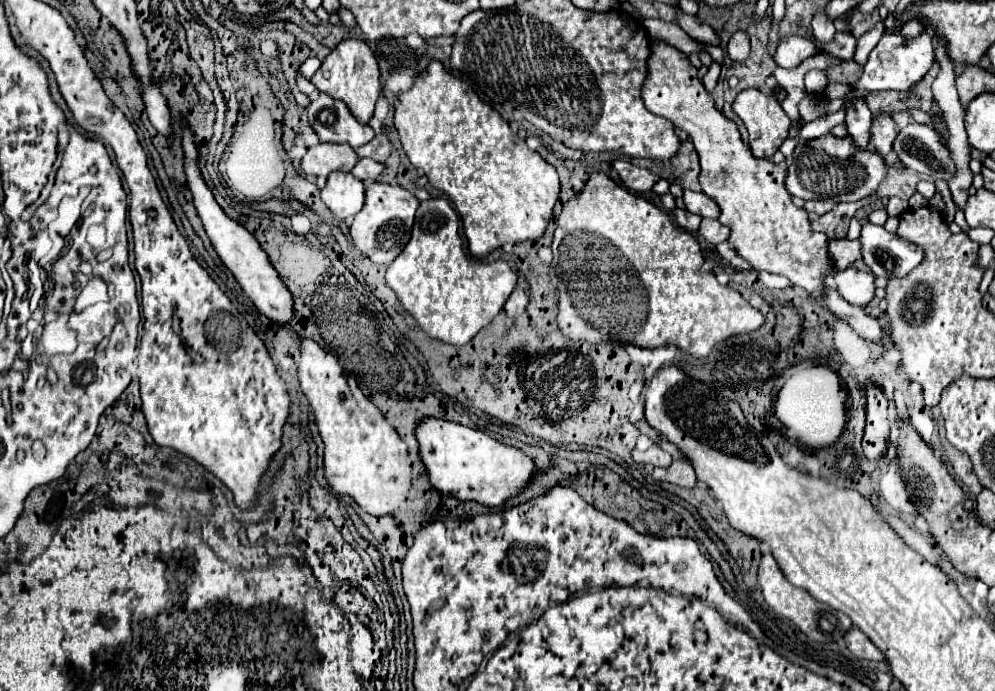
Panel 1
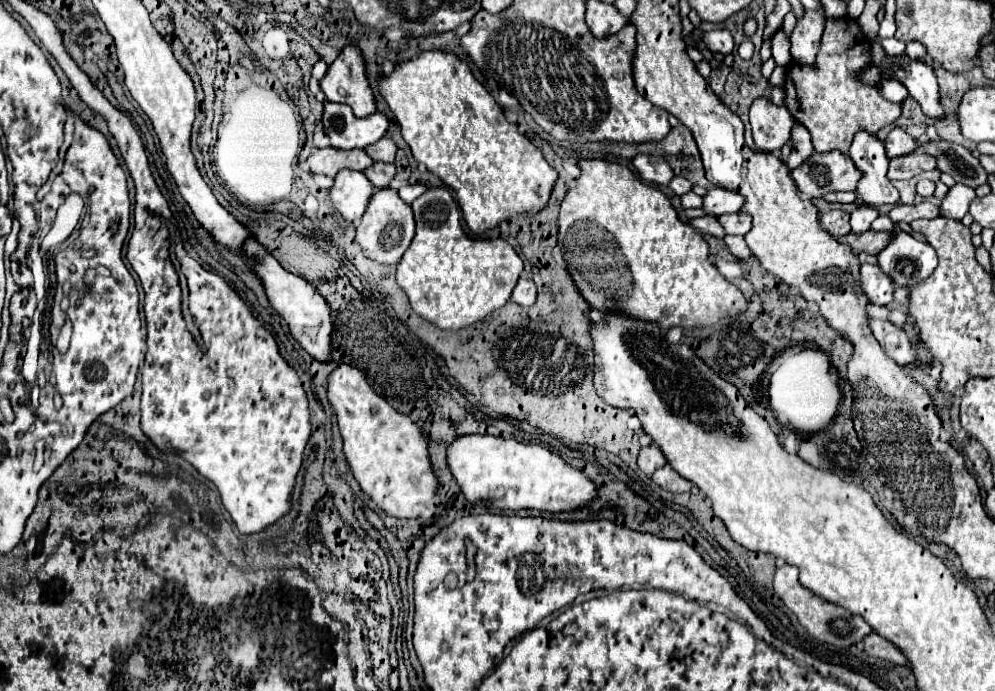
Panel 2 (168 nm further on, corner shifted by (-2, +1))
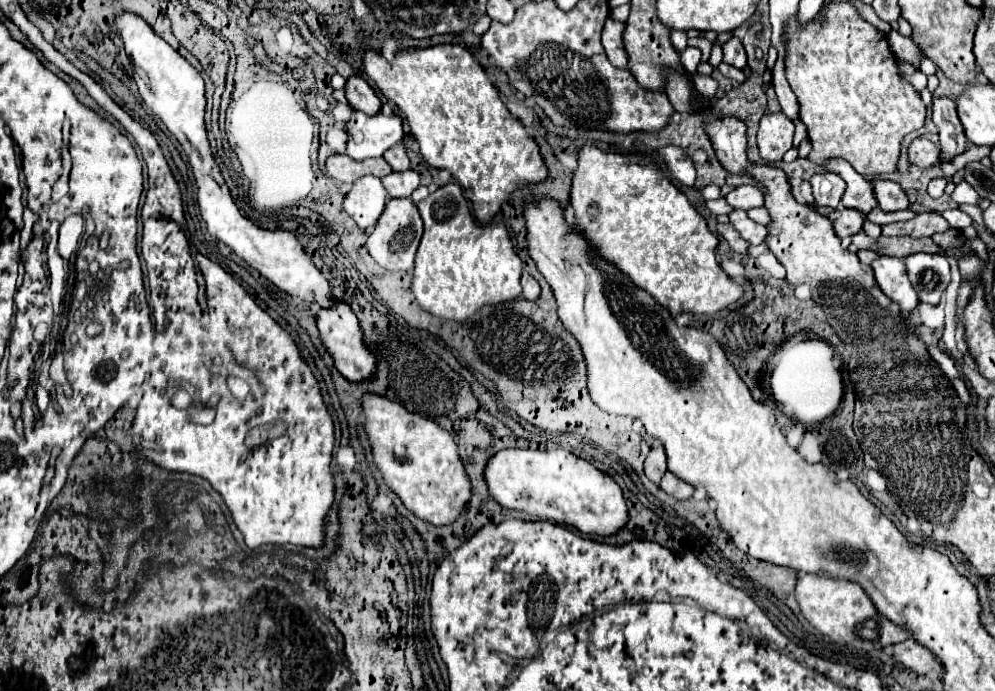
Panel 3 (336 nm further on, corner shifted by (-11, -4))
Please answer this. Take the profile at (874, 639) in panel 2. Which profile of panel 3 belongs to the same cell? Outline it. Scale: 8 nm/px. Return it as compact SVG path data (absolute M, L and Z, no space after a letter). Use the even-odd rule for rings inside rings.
M914 640L892 644L892 656L896 658L896 662L914 670L916 674L928 674L928 672L942 674L942 666L934 658L934 654L930 654L924 646L918 646Z

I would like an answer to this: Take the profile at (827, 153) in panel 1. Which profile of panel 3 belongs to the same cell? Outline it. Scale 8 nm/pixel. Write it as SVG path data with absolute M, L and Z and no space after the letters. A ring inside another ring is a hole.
M834 172L814 174L808 182L814 190L814 200L818 206L830 206L830 208L840 206L840 198L846 190L846 182L838 174Z

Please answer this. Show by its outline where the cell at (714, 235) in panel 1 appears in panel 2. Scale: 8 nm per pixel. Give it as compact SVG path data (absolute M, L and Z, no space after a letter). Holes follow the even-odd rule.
M743 211L729 213L729 215L721 215L721 217L717 217L717 219L719 219L719 223L725 227L727 235L747 235L749 229L753 227L749 213L743 213Z

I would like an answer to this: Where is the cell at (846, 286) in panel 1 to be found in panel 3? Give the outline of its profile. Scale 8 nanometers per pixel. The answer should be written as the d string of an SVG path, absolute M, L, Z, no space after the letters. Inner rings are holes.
M880 256L878 260L872 262L874 276L882 292L900 306L902 312L910 312L918 304L918 296L906 276L904 262L900 258L890 258L890 256Z

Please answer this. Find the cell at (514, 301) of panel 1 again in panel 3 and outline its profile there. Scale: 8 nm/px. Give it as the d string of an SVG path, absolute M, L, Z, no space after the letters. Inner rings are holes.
M528 272L522 274L522 296L530 302L538 300L538 296L540 296L540 284Z

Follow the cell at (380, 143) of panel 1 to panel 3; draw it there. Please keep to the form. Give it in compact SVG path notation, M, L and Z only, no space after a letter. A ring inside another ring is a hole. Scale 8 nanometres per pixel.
M402 144L392 146L392 150L386 150L384 160L392 166L392 170L408 170L410 168L410 160L406 156L406 150Z

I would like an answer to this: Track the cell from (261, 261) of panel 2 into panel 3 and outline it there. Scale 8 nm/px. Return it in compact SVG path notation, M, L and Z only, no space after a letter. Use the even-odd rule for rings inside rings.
M334 300L330 308L322 308L318 304L308 304L308 310L314 314L316 318L316 328L320 332L320 340L324 344L324 348L332 354L334 358L334 366L336 370L354 382L366 380L370 378L370 374L374 372L374 354L370 354L370 350L364 348L362 342L362 330L358 324L356 314L350 310L350 306L344 300Z

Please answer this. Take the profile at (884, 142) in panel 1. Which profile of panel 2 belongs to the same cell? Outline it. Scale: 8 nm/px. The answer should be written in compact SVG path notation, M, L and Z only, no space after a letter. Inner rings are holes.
M895 127L885 141L885 149L887 149L887 157L895 159L895 157L903 157L909 155L917 149L917 143L913 137L909 137L901 127Z

